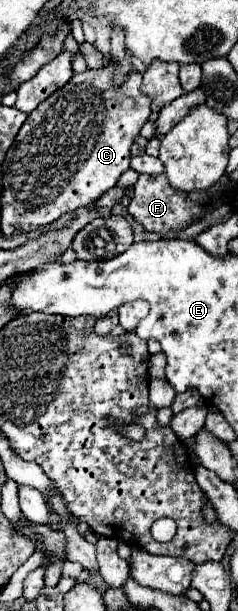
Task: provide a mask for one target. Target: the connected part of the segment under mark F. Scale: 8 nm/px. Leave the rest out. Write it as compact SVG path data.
M139 174L139 180L133 186L133 200L127 210L137 222L145 226L145 230L157 232L157 234L179 232L185 226L189 226L193 218L205 212L205 208L189 202L187 194L179 194L179 190L171 190L165 174Z

